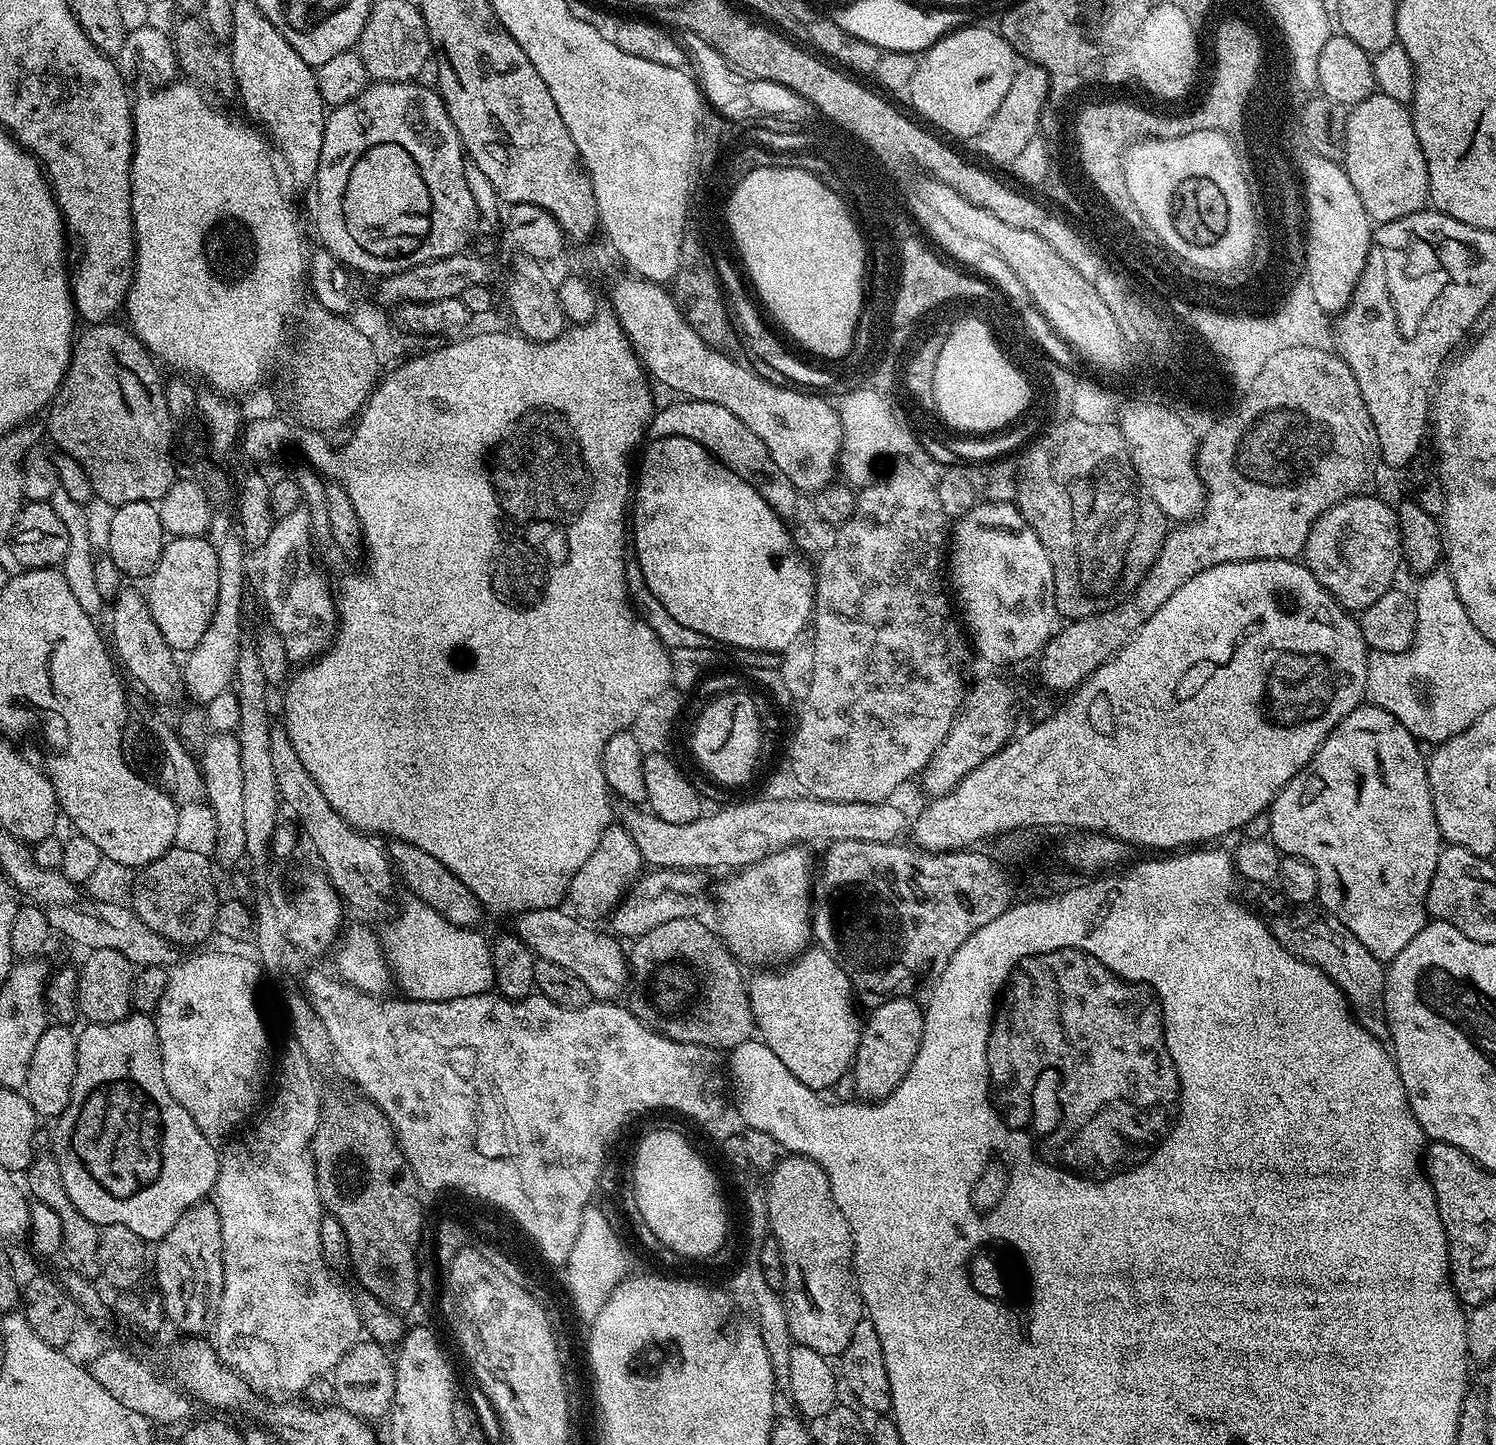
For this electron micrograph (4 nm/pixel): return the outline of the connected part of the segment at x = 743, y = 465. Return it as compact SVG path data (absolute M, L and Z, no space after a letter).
M715 402L699 403L676 404L669 412L667 409L660 417L659 435L664 438L679 436L693 445L710 449L723 462L725 472L747 492L753 493L756 500L771 514L785 537L792 538L792 523L798 519L798 496L788 496L784 480L776 476L776 468L781 463L768 449L768 443L735 412Z

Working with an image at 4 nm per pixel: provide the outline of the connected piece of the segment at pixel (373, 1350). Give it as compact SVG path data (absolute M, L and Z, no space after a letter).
M371 1338L361 1339L338 1362L338 1366L332 1369L330 1379L336 1391L336 1404L345 1408L350 1414L369 1422L383 1421L392 1410L392 1399L394 1398L394 1386L396 1385L396 1365L393 1357L388 1356L389 1349L383 1344L376 1343Z

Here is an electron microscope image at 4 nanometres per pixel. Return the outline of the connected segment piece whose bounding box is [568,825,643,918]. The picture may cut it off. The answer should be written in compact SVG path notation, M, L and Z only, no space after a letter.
M611 825L605 830L594 854L570 880L568 900L571 900L575 910L582 916L609 917L639 877L642 869L641 855L638 854L635 845L631 844L631 840L619 831L618 827Z

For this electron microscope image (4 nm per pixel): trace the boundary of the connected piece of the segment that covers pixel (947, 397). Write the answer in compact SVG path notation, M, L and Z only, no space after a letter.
M968 328L962 330L960 340L956 340L956 344L952 344L952 352L946 354L944 364L940 364L940 376L936 376L936 404L940 404L940 416L944 416L946 422L944 428L949 433L954 430L961 432L977 432L982 438L991 438L1000 435L1001 432L1008 431L1009 428L1019 425L1025 419L1028 409L1028 399L1030 399L1030 386L1024 384L1024 376L1020 376L1020 372L1016 372L1013 360L1008 360L1005 352L1000 352L1000 344L996 344L996 340L992 340L990 330L984 328Z

